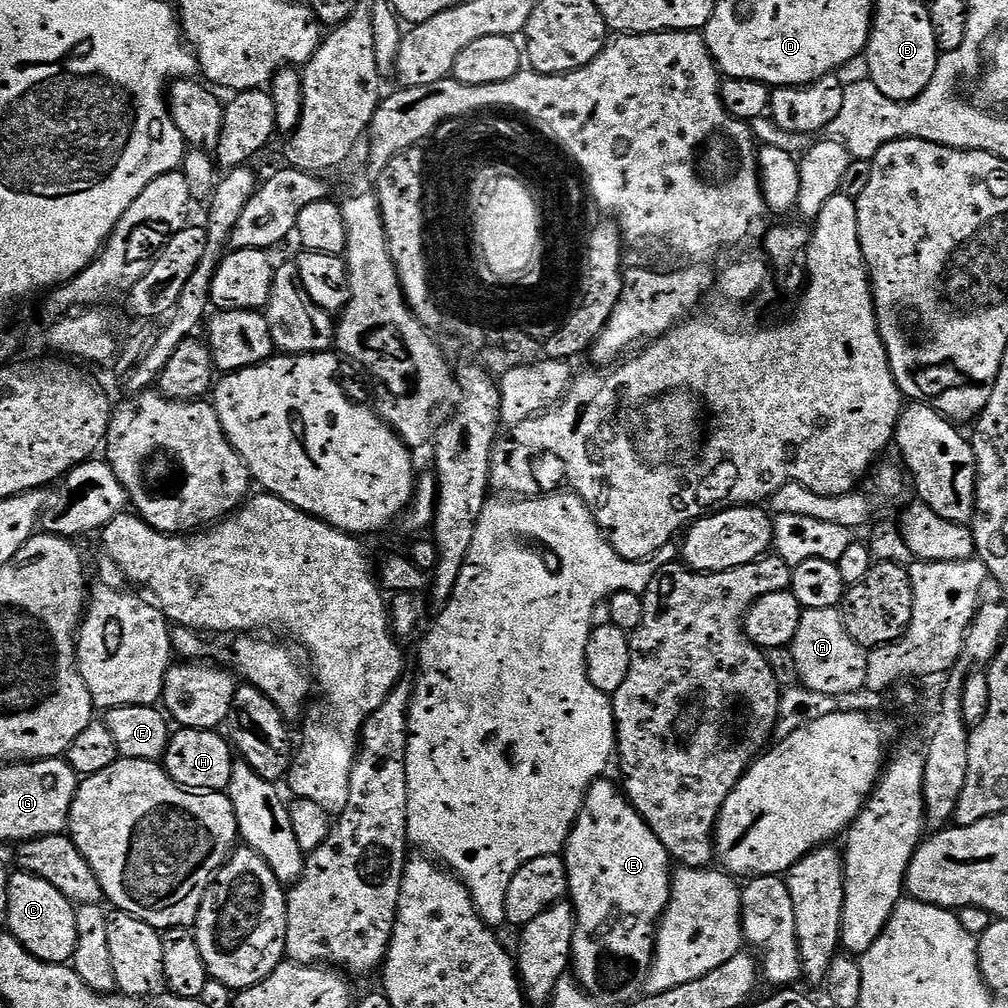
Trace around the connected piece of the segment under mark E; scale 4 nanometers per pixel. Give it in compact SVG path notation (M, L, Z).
M608 778L598 779L588 788L584 805L580 807L562 855L568 875L568 896L572 907L576 909L570 961L574 972L576 968L575 979L601 1005L627 1005L641 995L648 974L652 971L658 921L672 893L674 861L666 846L658 842L658 834L646 826L627 796L617 785L615 788Z

